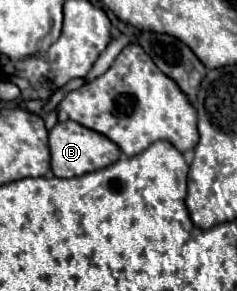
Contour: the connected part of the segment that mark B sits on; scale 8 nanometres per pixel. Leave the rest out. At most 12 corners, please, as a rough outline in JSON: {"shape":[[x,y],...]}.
{"shape":[[59,122],[49,132],[59,178],[95,172],[119,160],[107,136]]}

